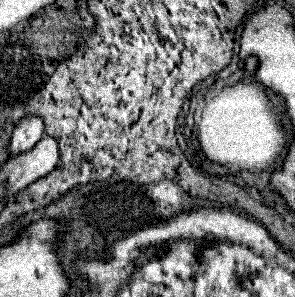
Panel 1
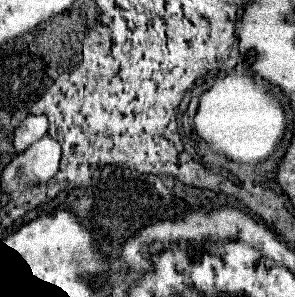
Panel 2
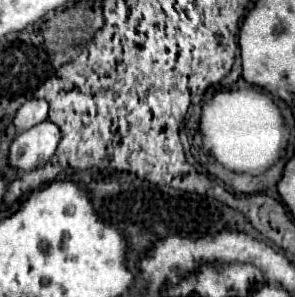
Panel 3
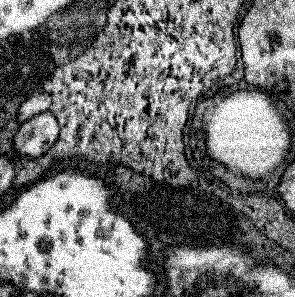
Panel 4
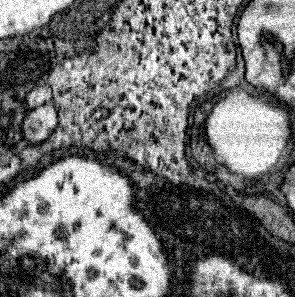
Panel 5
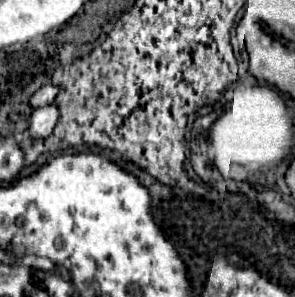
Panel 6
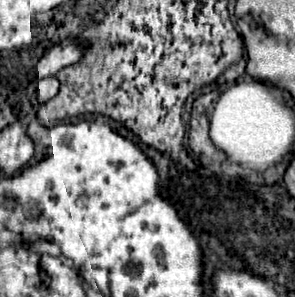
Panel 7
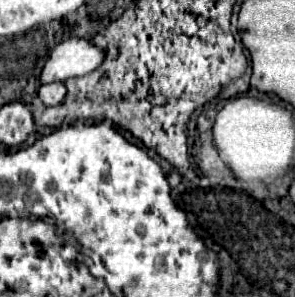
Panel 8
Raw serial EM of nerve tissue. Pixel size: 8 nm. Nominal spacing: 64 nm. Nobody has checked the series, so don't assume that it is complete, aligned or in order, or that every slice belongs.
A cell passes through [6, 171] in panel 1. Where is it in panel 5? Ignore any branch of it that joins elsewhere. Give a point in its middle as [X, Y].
[41, 122]

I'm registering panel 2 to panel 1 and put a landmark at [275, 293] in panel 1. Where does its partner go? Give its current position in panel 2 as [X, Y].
[274, 284]

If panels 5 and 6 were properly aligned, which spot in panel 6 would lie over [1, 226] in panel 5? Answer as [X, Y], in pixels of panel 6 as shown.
[0, 235]

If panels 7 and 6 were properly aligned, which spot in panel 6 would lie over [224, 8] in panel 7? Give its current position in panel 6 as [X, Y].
[226, 29]

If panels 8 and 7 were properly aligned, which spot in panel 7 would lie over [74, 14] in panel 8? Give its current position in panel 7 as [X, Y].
[71, 2]

